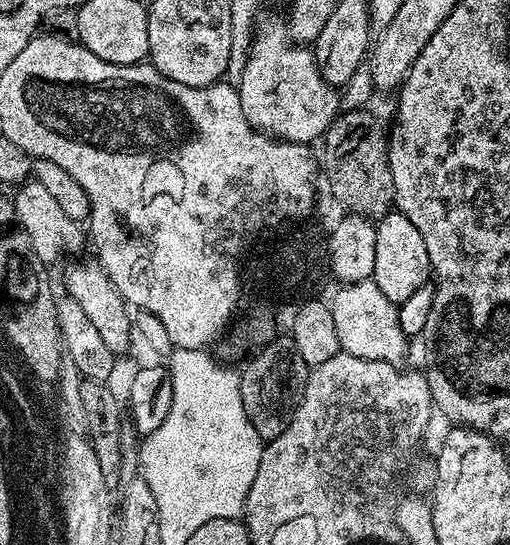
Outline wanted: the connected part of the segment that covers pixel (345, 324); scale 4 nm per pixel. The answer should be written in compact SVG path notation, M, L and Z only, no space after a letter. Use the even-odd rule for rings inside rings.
M374 279L345 284L338 290L340 292L330 297L329 303L340 349L357 358L398 365L399 359L407 352L409 340L399 329L399 310L396 304L381 294Z

